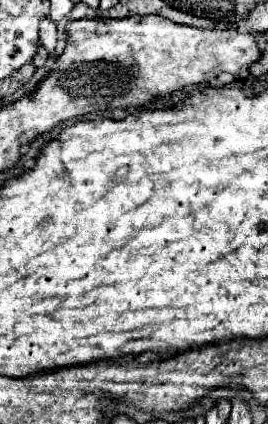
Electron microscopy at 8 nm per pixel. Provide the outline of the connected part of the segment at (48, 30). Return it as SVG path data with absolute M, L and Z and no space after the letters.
M48 18L44 19L44 21L40 23L39 36L40 42L48 53L53 52L57 43L57 30L56 26L50 22Z

